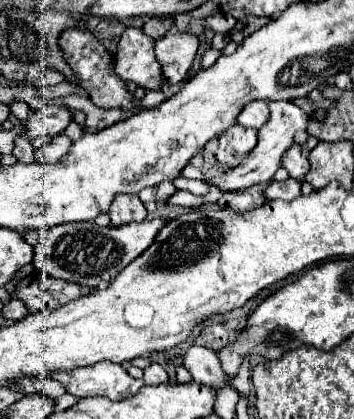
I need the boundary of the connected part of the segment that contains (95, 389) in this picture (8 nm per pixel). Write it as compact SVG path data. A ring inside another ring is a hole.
M106 361L94 363L90 367L80 367L74 371L58 371L58 375L52 377L60 381L78 399L92 395L108 397L112 401L128 399L144 385L142 379L130 377L122 365Z

